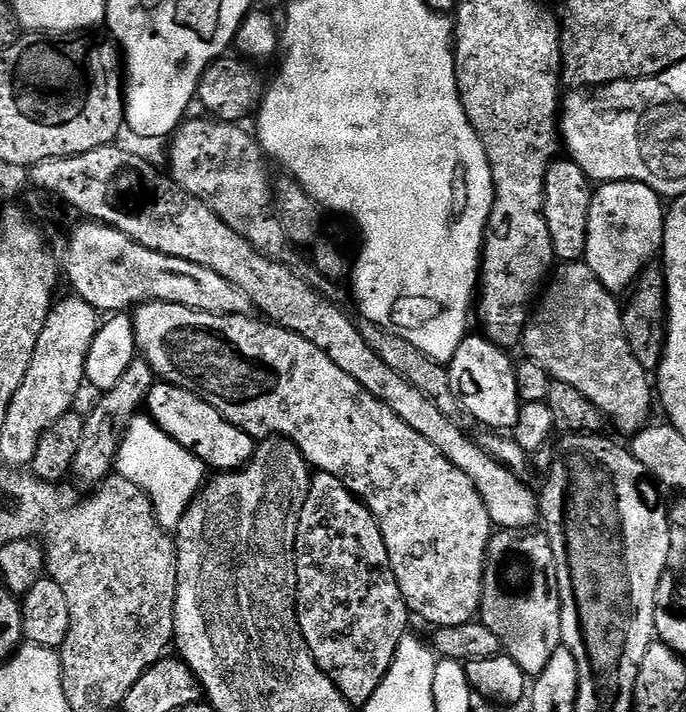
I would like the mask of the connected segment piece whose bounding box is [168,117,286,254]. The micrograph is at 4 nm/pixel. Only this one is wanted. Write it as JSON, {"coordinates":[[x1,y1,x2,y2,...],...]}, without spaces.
{"coordinates":[[193,118,185,119,171,137,171,168,168,170,172,180,187,193,205,201,220,218,235,232,247,238,255,248,259,248,265,254,276,254,276,251,286,244,286,237,272,206,274,188,270,180,268,184,268,168,264,165,266,153,260,147,259,139,251,131,246,132,244,126,236,122]]}

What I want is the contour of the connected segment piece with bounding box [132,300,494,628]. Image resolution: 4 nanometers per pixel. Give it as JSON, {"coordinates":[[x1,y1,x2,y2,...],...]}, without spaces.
{"coordinates":[[154,300,150,304,139,305,132,316,132,325,136,335,136,347,139,355,154,369,157,377,163,383,173,384,179,388,185,388,187,392,193,392,202,396,214,410,218,410,230,423,238,426,246,434,257,438,271,438,273,436,283,436,285,440,293,440,298,446,298,450,304,455,305,460,313,469,334,474,343,482,359,500,364,501,364,505,374,514,378,526,382,530,382,538,386,542,386,554,390,554,390,566,394,570,394,578,398,582,398,590,402,590,402,598,408,603,409,613,413,617,421,616,426,623,432,624,436,628,445,628,446,626,462,626,463,624,473,623,477,619,480,611,480,599,482,598,482,586,484,585,484,559,488,553,488,543,492,541,494,535,494,525,474,482,462,474,450,461,443,456,418,430,410,430,390,406,378,402,370,390,358,386,346,370,341,370,339,366,334,366,314,342,306,342,298,334,294,334,288,328,280,328,263,318,257,318,255,315,247,316,219,316,209,312,199,312,196,308,187,308,181,304,164,304,160,300]]}

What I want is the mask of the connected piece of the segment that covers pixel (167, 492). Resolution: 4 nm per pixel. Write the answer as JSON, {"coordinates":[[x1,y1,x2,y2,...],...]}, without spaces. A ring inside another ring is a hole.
{"coordinates":[[138,414,131,420,117,456,116,470,151,498,159,524,168,532,175,531,180,525,189,502,197,495,206,480,204,463,190,454,180,443,174,442,153,423,151,417,144,414]]}

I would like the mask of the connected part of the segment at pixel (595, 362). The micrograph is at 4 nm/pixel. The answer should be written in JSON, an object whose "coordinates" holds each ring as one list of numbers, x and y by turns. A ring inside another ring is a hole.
{"coordinates":[[587,262,561,263,551,273,532,315,528,317,522,348,528,351,527,359,544,368,552,380,566,382,574,386,574,390,586,394,611,427,613,424,620,432,635,434,649,423,652,404,654,408,654,384,648,381,651,380,650,373,644,369,642,362,638,362,638,358,634,358,630,342,626,342,626,334,622,330,622,304,616,300,619,299,602,286]]}

